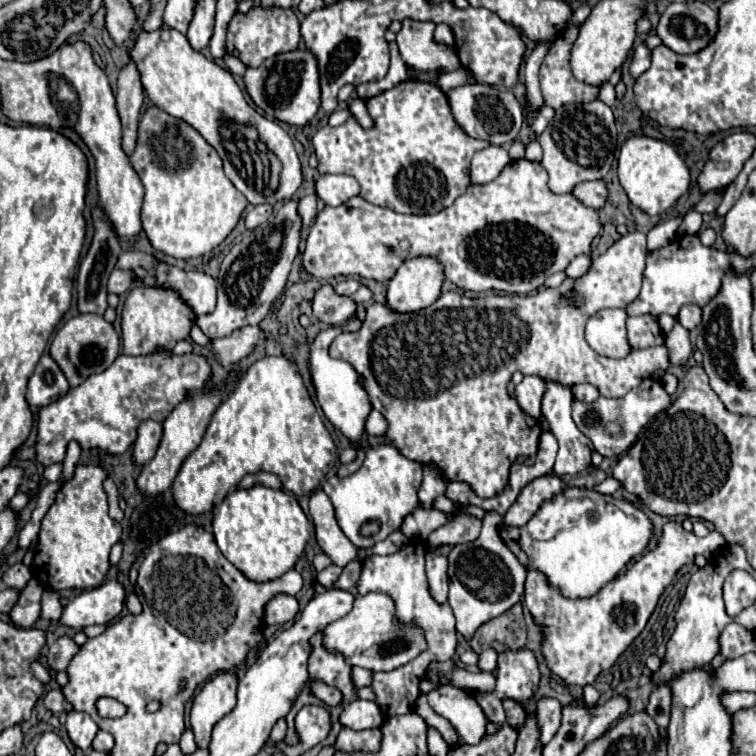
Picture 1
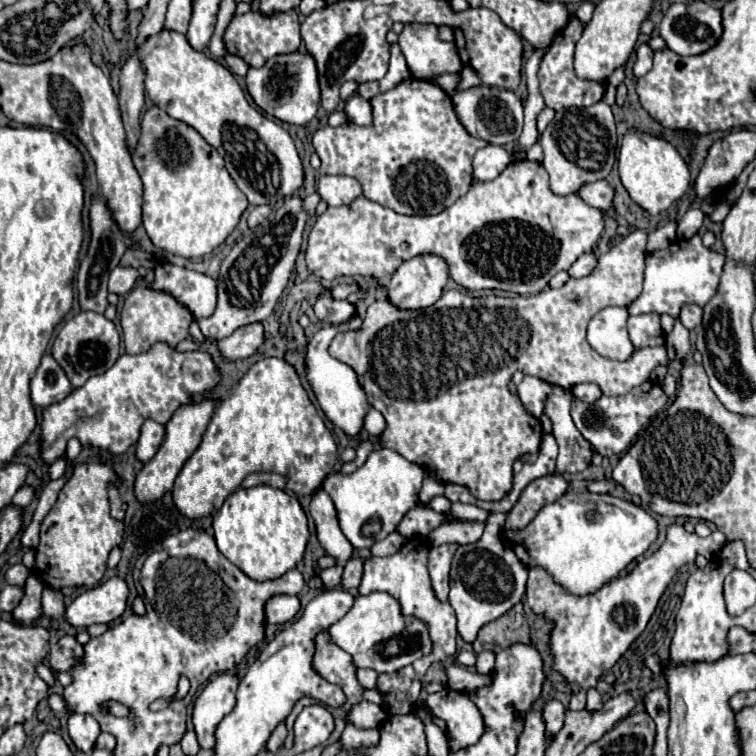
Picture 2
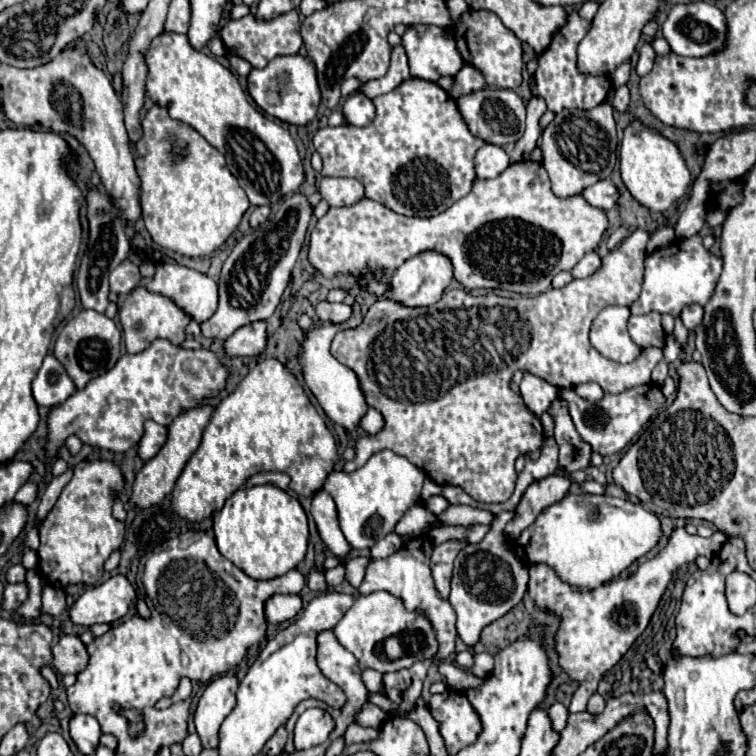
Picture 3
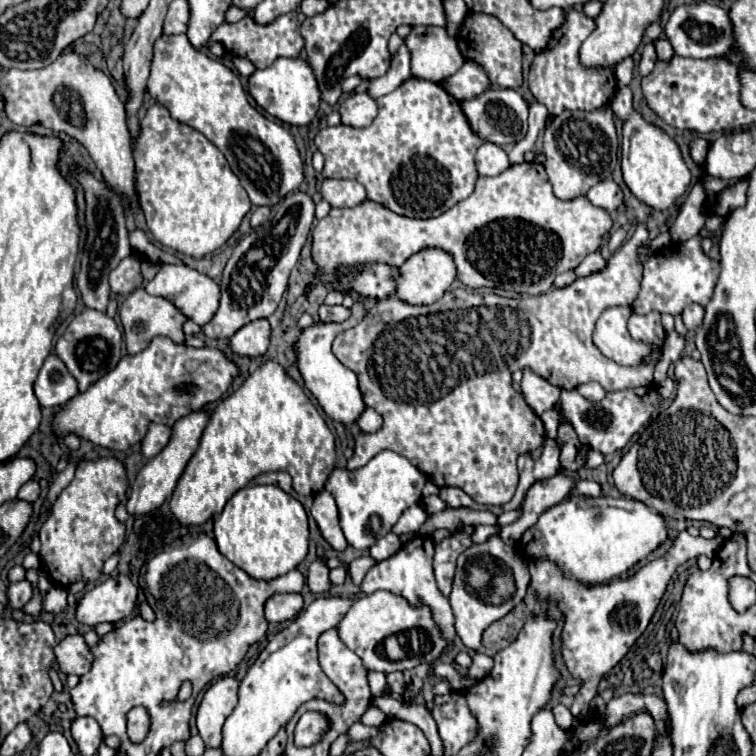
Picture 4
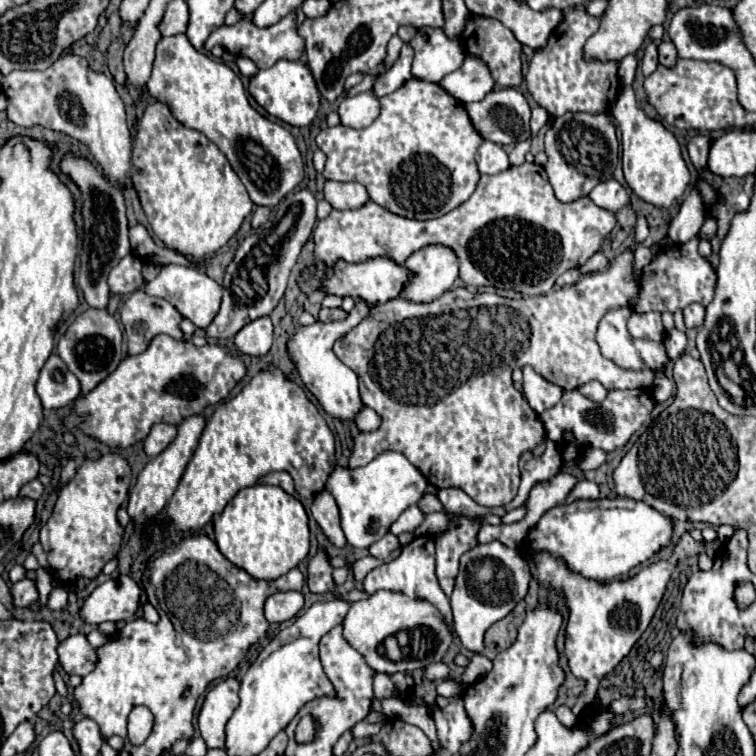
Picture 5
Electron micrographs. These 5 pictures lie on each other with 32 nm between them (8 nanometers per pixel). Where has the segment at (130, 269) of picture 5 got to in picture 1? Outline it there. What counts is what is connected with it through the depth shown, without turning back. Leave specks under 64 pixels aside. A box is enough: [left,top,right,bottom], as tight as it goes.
[108,270,134,294]

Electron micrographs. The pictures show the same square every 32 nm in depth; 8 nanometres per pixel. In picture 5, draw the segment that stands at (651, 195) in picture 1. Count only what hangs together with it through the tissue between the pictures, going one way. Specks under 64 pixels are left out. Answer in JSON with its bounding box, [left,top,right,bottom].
[610,86,691,208]

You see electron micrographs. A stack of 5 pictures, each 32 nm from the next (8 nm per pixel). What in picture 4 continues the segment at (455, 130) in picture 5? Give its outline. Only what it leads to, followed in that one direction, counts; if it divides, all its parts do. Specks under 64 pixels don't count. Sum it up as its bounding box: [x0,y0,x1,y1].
[314,78,484,218]

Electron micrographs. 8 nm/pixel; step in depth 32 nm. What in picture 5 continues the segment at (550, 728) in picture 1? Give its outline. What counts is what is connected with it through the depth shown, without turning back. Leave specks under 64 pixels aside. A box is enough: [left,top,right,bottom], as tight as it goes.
[554,706,576,728]

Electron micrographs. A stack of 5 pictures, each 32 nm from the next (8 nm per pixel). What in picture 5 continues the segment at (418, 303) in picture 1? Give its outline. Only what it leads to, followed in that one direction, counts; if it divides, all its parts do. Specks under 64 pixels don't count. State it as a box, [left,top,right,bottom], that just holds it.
[402,246,458,302]

